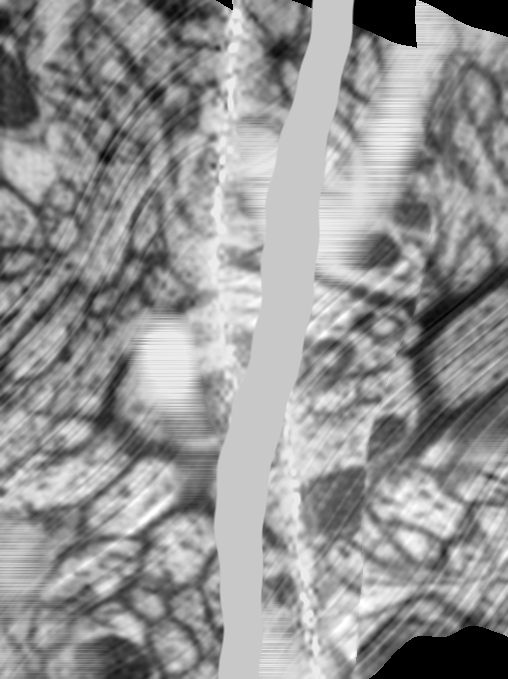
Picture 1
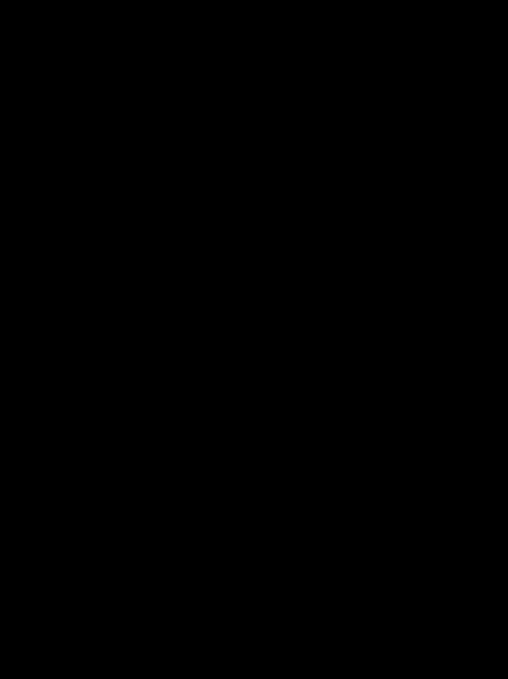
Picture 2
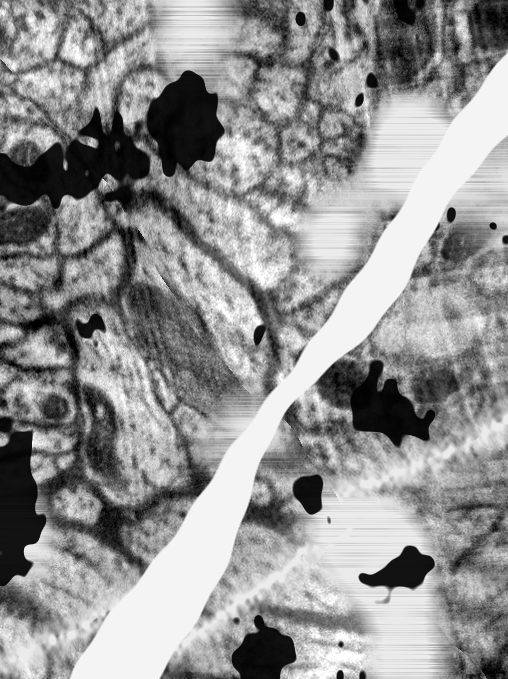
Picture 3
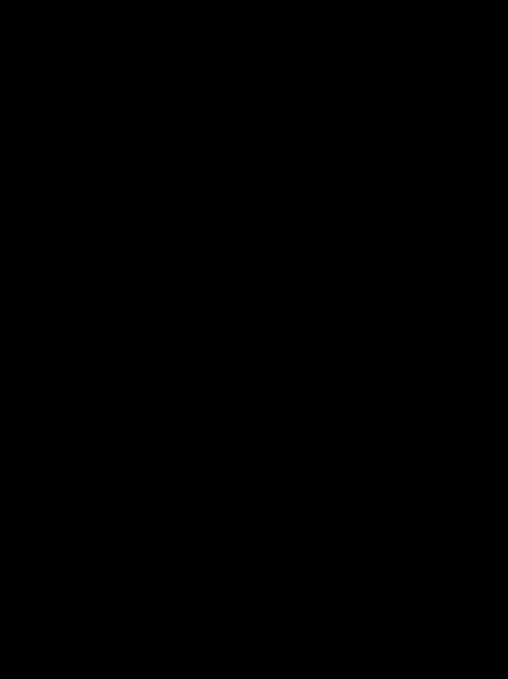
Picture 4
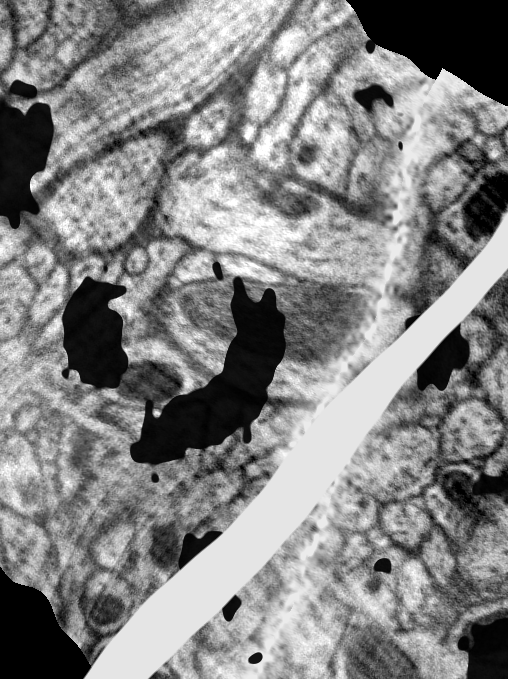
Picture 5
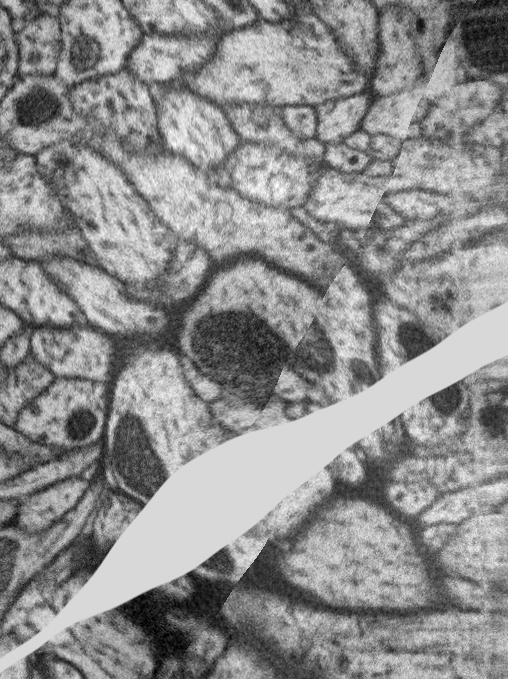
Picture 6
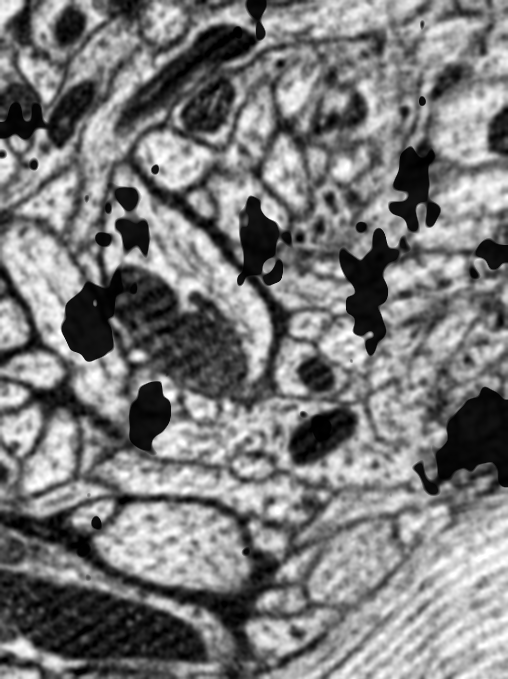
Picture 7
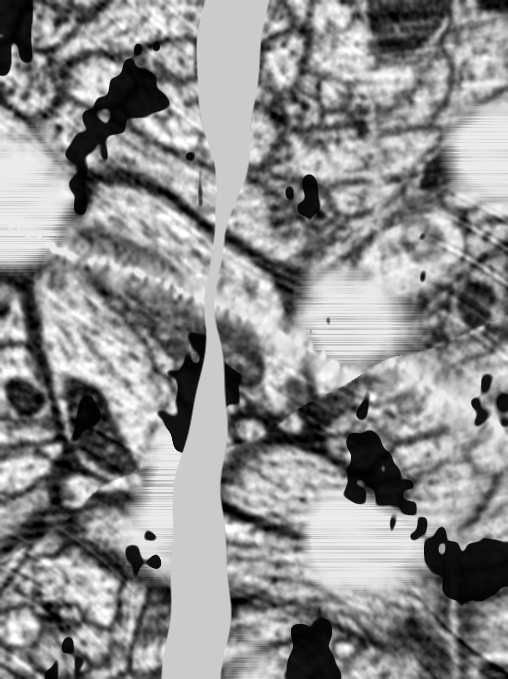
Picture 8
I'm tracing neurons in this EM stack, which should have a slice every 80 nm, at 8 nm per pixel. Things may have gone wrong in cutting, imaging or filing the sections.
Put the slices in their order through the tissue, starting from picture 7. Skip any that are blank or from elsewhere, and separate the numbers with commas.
7, 5, 3, 8, 6, 1

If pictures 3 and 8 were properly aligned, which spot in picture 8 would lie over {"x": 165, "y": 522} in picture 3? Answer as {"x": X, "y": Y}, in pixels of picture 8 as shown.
{"x": 241, "y": 469}

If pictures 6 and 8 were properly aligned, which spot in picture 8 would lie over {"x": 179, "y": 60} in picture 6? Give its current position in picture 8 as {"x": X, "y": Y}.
{"x": 79, "y": 22}

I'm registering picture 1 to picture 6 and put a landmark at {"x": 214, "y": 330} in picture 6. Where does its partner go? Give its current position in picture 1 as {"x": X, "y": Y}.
{"x": 172, "y": 428}

